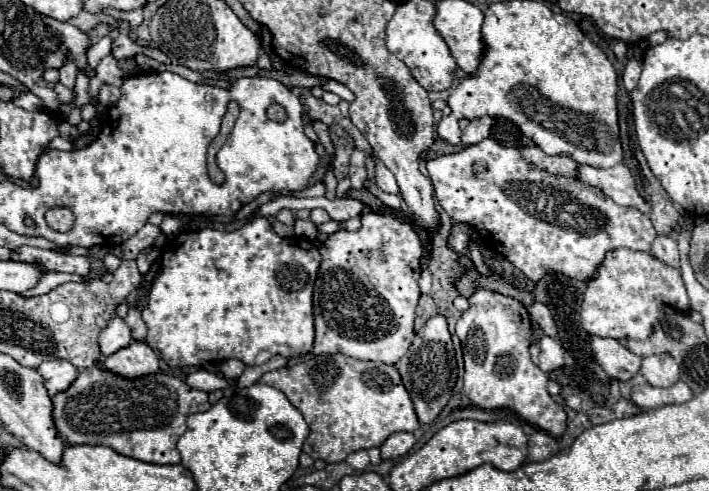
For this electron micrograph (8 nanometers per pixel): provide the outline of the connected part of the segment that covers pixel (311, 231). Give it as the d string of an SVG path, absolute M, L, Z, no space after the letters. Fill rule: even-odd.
M296 218L294 220L294 232L296 232L296 236L306 238L306 240L314 240L318 236L318 230L310 220L298 220Z

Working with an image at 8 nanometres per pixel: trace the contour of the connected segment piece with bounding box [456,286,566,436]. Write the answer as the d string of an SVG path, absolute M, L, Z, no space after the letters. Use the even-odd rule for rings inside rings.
M482 286L474 288L474 294L468 298L468 304L470 308L456 322L456 336L460 338L462 352L464 352L464 394L478 408L484 408L484 410L506 408L518 414L520 418L528 420L530 424L538 426L540 430L552 436L562 436L566 430L566 412L558 402L550 398L546 390L548 376L530 360L528 348L532 344L532 324L524 304L516 298L502 296Z

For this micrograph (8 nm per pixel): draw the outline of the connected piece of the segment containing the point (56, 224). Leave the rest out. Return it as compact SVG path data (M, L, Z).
M68 208L50 209L45 219L52 229L59 232L70 230L74 224L74 215Z

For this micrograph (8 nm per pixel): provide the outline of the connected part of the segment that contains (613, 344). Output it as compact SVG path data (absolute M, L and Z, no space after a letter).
M592 336L592 352L594 352L596 364L614 380L626 382L640 372L642 358L630 352L614 338Z

